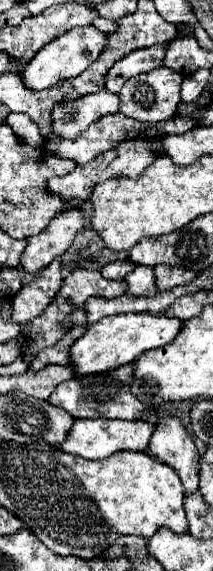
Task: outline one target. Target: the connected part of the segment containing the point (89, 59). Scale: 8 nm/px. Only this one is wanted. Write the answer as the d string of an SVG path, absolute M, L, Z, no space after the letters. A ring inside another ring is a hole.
M95 26L73 28L71 32L51 40L51 44L47 44L47 48L43 48L43 52L37 52L35 60L31 60L31 64L27 64L27 68L23 70L21 78L23 78L25 88L39 92L39 90L53 88L63 80L79 76L83 70L87 70L97 60L97 56L103 52L105 44L107 44L107 34L99 32Z

